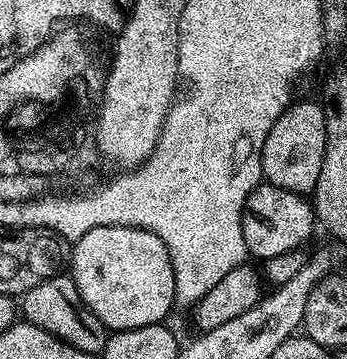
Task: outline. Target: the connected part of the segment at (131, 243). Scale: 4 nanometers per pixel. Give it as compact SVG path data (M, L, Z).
M100 226L88 230L84 238L73 241L74 257L69 257L68 268L72 273L74 285L80 290L80 298L100 318L108 330L139 328L149 324L161 324L167 318L170 307L175 307L174 271L168 258L168 250L156 234L143 228L125 228L124 226Z

